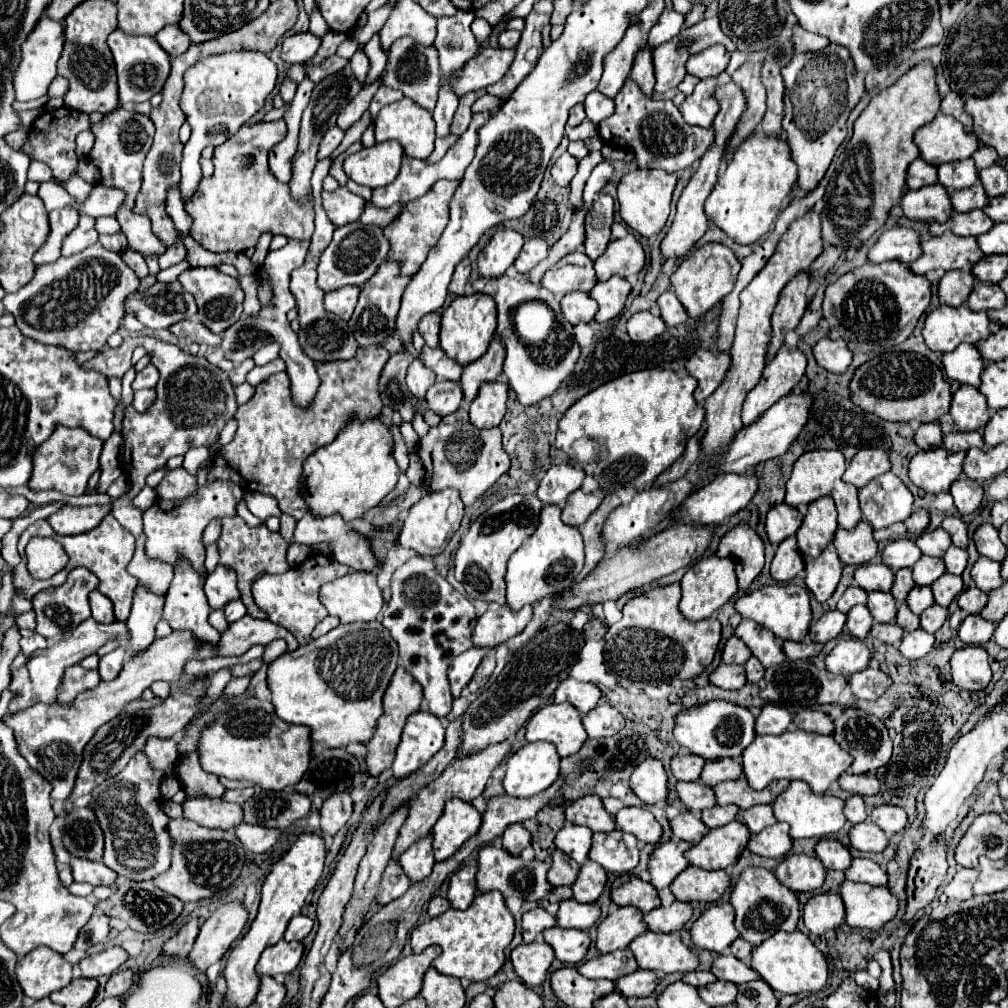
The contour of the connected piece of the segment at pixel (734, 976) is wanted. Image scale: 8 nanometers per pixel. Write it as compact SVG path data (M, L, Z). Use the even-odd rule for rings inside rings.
M720 955L714 965L712 965L712 973L718 977L718 979L724 979L724 981L732 981L736 985L742 985L742 983L750 983L750 981L756 981L760 979L760 975L746 963L742 963L740 959L732 957L732 955Z

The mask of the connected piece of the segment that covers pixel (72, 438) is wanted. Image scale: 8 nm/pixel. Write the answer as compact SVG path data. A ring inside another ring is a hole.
M70 427L56 429L50 435L50 439L38 445L32 453L34 469L28 481L28 489L32 491L54 489L64 495L82 495L86 491L90 475L100 467L98 463L100 451L102 451L102 441L96 441L88 433L84 433L84 429L74 429L74 431L70 431Z

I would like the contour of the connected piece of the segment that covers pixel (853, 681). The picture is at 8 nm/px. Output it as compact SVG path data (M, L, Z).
M864 669L856 675L852 675L848 679L850 683L850 689L852 693L858 697L858 699L866 699L866 701L874 701L878 699L880 695L884 695L888 691L888 687L892 685L892 677L882 673L880 669Z

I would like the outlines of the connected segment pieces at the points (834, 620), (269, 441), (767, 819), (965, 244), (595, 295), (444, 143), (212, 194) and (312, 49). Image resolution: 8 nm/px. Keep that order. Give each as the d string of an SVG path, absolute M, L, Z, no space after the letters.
M828 611L818 621L812 623L808 639L814 643L828 643L830 639L836 639L846 625L846 615L842 611Z
M360 347L352 361L330 361L328 365L316 365L322 383L320 383L320 391L316 393L312 409L306 409L306 411L294 407L290 401L288 373L276 373L276 375L268 377L262 385L256 387L254 397L248 403L238 407L238 411L236 411L238 431L236 431L234 439L228 445L224 445L218 451L216 459L210 463L208 481L230 479L232 483L240 485L244 491L260 491L260 493L272 495L278 501L282 513L292 515L294 519L304 517L304 513L308 511L308 505L302 495L304 461L318 447L328 445L352 417L362 419L362 415L370 415L376 411L378 411L376 417L380 417L382 401L380 401L380 393L378 393L378 379L380 379L380 373L382 373L388 357L390 357L390 353L384 347Z
M754 805L746 811L740 811L738 821L744 823L752 833L760 833L760 829L766 829L768 825L774 825L776 817L774 817L770 805Z
M944 233L942 237L922 241L922 245L924 255L910 263L910 269L926 276L930 283L939 282L952 269L972 269L984 259L976 237L956 237L954 233Z
M612 275L608 281L596 283L594 289L590 291L590 297L598 303L596 321L604 323L616 317L622 311L628 293L630 293L630 283L618 275Z
M450 133L448 137L436 137L436 149L432 151L432 155L426 161L430 161L430 163L440 161L446 155L446 151L456 143L456 139L458 139L458 135L454 135L454 133Z
M258 121L254 125L242 125L228 141L218 145L214 149L214 173L212 177L202 177L198 189L194 195L184 203L184 209L192 217L192 237L208 251L222 253L222 251L236 251L242 253L248 247L254 247L258 243L258 237L264 231L270 231L274 235L286 235L296 239L310 239L314 231L314 209L312 209L312 197L308 205L300 205L292 199L288 185L278 183L274 175L268 169L268 151L280 143L286 137L286 121Z
M296 33L296 35L290 35L282 43L280 59L284 59L290 65L304 63L306 59L310 59L316 53L318 45L320 45L320 39L314 37L312 33Z

